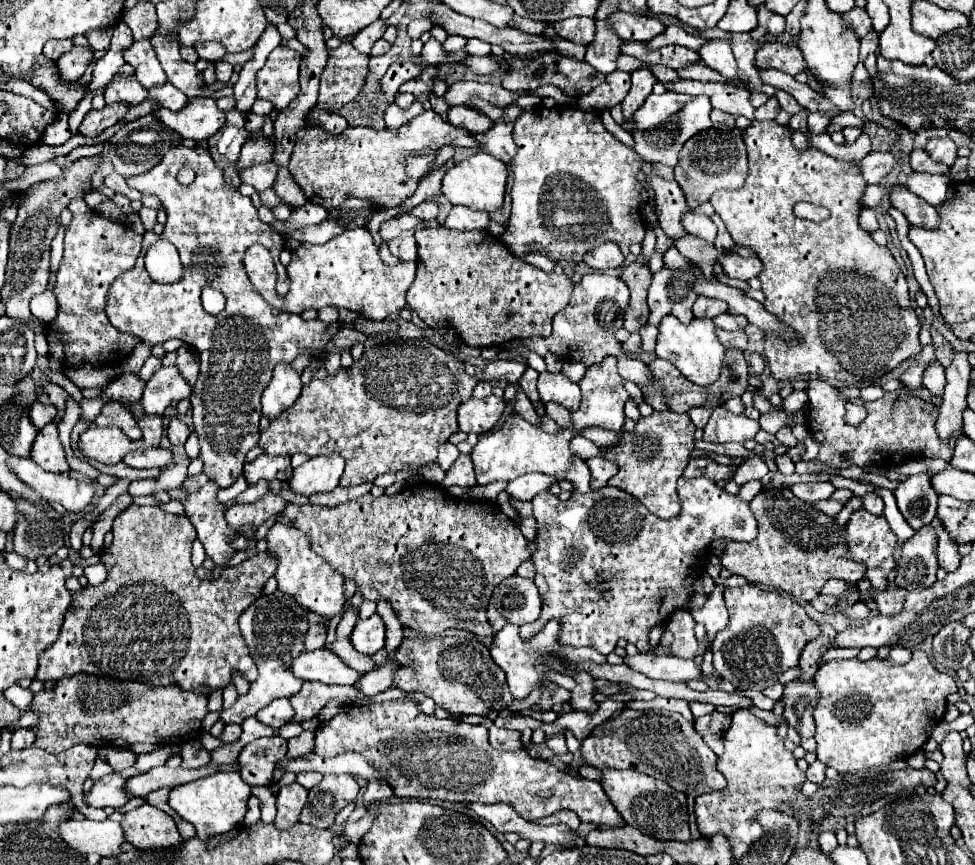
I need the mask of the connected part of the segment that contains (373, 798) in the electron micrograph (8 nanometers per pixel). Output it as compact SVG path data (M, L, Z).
M369 780L367 782L367 788L365 788L365 806L369 806L371 802L379 802L379 800L385 800L385 798L391 798L393 796L393 790L387 786L387 782L381 782L377 784L377 780Z

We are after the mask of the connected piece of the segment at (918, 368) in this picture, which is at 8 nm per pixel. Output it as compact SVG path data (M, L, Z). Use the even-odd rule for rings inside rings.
M915 364L911 366L903 376L901 376L901 382L909 388L909 390L919 390L921 388L921 376L925 372L927 364Z

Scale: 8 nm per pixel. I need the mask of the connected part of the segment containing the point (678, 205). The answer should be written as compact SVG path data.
M655 174L647 176L651 192L655 194L655 212L659 218L659 226L663 228L665 236L673 242L685 236L685 228L681 226L681 216L689 212L685 204L685 196L677 182L667 182Z

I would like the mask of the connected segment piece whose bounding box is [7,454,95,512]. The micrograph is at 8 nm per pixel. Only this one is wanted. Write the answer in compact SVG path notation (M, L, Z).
M11 454L7 462L21 482L33 488L43 500L61 504L67 512L83 510L93 498L95 488L91 482L73 480L69 474L47 472L39 468L31 458L19 458Z

